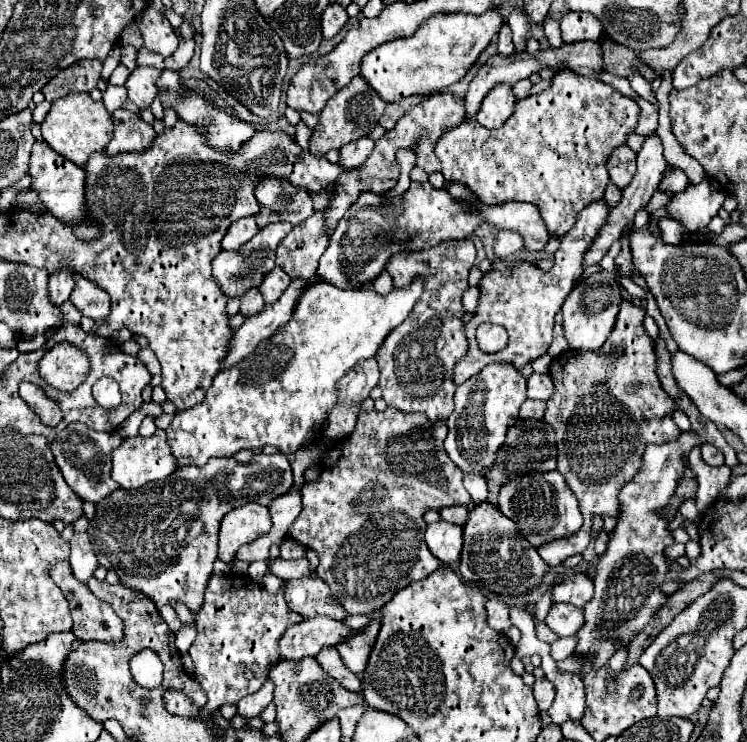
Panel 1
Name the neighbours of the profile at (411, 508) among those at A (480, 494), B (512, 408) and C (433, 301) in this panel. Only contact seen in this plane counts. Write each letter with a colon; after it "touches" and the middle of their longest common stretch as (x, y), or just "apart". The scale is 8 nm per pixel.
A: touches (466, 489)
B: touches (446, 451)
C: touches (415, 412)

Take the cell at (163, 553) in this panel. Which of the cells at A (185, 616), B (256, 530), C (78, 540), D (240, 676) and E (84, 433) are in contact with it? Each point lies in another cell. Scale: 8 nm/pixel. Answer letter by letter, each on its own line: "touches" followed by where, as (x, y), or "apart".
A: touches (185, 606)
B: touches (228, 512)
C: touches (92, 544)
D: touches (203, 593)
E: touches (108, 496)

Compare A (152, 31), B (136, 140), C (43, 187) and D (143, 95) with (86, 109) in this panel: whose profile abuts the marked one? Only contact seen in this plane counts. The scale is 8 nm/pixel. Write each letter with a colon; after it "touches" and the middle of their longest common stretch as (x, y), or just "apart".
A: apart
B: touches (112, 133)
C: touches (62, 156)
D: apart

